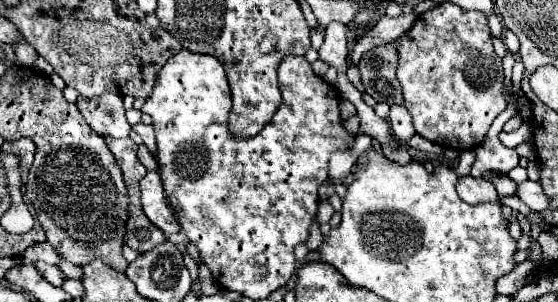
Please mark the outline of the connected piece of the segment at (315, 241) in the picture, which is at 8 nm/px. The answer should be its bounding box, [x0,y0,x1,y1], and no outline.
[306,217,323,251]

